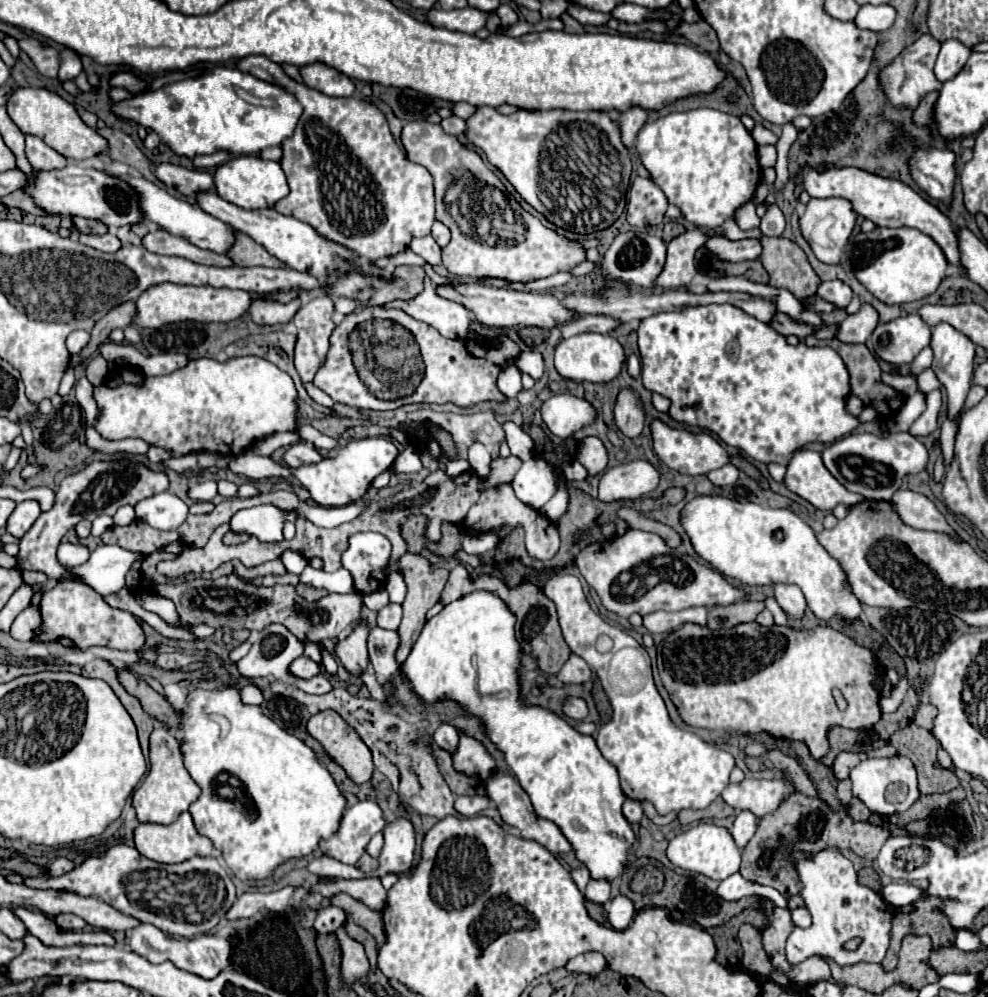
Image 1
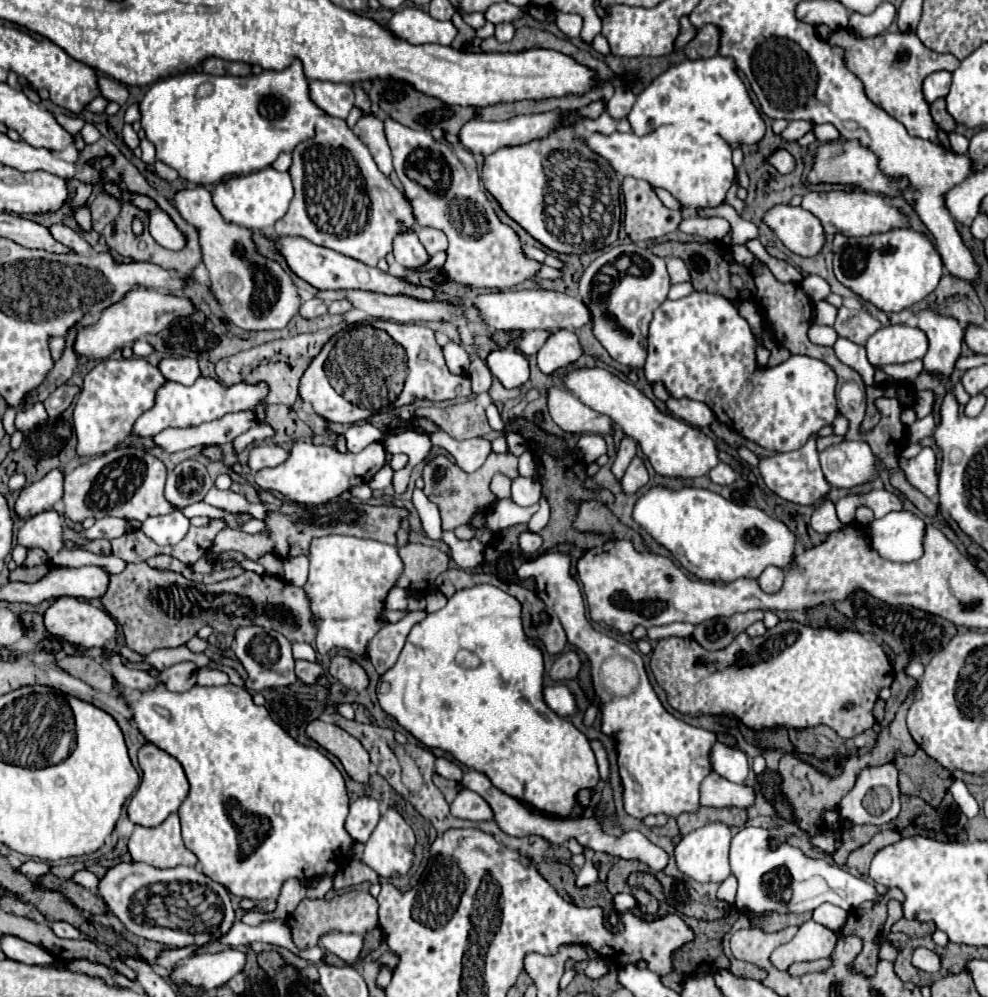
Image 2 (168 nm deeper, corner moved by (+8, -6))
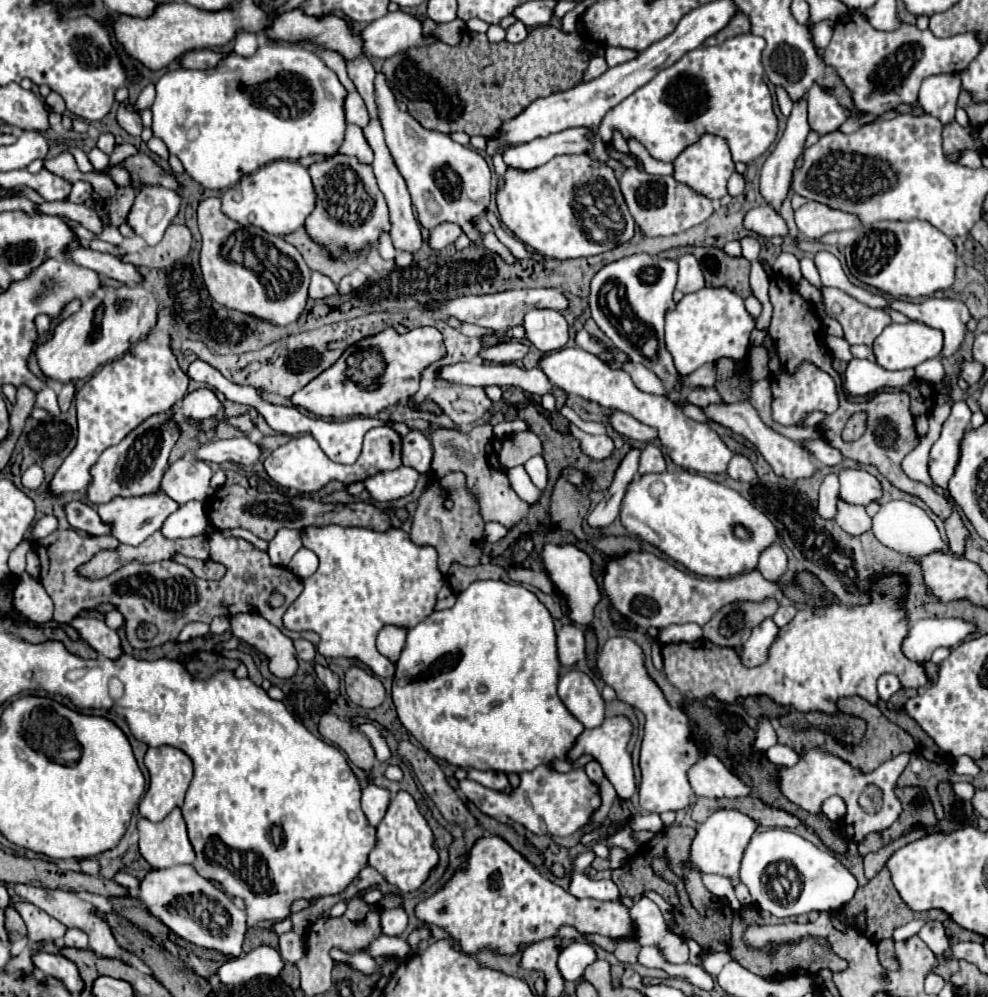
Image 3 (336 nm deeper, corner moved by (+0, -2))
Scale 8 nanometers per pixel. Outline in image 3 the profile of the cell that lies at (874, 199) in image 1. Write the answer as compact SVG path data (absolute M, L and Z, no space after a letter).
M804 203L800 209L794 211L794 219L798 231L804 233L808 239L820 239L824 233L830 231L844 231L858 227L858 219L854 219L854 215L822 207L822 203Z

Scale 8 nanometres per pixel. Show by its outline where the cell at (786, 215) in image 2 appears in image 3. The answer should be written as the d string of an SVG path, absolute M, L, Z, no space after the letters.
M760 205L760 207L754 207L746 213L744 217L744 229L752 235L760 235L760 237L774 237L774 235L788 235L788 229L786 229L786 223L782 219L782 215L774 215L774 209L772 207L766 207L766 205Z

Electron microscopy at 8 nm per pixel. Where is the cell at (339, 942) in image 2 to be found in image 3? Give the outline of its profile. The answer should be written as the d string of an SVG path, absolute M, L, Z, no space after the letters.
M380 935L372 945L370 945L370 951L368 951L372 957L396 957L396 959L408 959L414 955L412 947L401 939L400 937L391 937L388 935Z

